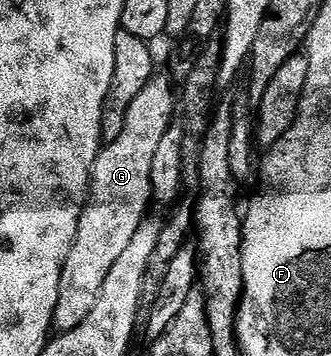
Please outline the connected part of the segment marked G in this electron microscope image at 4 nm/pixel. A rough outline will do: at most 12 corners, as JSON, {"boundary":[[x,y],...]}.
{"boundary":[[153,77],[92,165],[62,268],[57,331],[94,312],[153,201],[154,151],[174,122]]}

